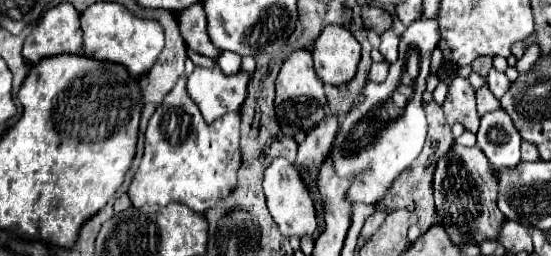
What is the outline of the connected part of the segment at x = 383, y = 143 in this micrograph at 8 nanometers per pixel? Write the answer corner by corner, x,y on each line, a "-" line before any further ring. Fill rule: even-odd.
427,18
413,22
413,26
409,26
401,36
399,58
397,58
397,62
393,62
389,66
387,80
381,84
367,82
365,88
361,90
361,94
357,96
357,100
353,102
353,106
349,108
349,112
345,114
345,118
341,120
335,140
333,140
333,146
331,146
331,152
329,152
329,160
331,160
337,176
349,180
347,200
351,204
357,204
357,202
379,204
393,188
393,182
397,180
397,176
407,166
411,166
411,162
419,156
419,152
425,144
425,138
427,138
427,120
425,120
421,96
425,92
425,84
427,84
427,76
429,76
429,62
431,62
431,54
433,54
437,42
439,42
439,34
437,34
437,26
433,26
433,22
427,22
-
409,50
419,52
421,70
413,82
413,94
407,100
405,110
401,114
393,116
391,96
395,94
395,90
401,82
401,72
405,68

